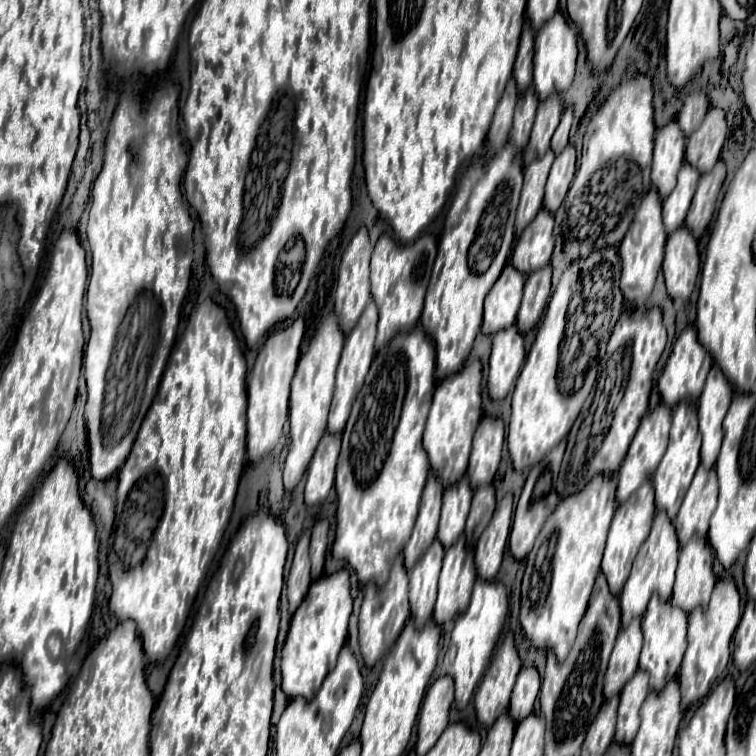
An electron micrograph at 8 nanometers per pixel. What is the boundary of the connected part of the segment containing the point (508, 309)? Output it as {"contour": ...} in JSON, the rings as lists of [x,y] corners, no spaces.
{"contour":[[[507,264],[493,284],[485,298],[485,312],[483,312],[483,334],[493,334],[501,328],[509,328],[515,322],[517,308],[521,304],[525,276],[517,272],[511,264]]]}

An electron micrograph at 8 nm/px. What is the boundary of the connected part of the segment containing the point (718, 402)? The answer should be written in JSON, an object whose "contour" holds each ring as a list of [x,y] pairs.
{"contour":[[[717,364],[711,366],[705,388],[699,396],[699,432],[703,438],[701,446],[701,464],[705,468],[713,468],[721,440],[723,440],[723,430],[721,422],[727,414],[729,402],[731,402],[733,388],[721,374],[721,368]]]}

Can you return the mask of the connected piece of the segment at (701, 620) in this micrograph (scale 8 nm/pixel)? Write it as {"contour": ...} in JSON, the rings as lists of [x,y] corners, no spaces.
{"contour":[[[723,578],[723,580],[715,582],[707,608],[695,608],[689,612],[687,652],[683,656],[681,670],[679,670],[683,708],[687,708],[693,702],[699,702],[699,698],[703,698],[711,690],[711,684],[725,670],[725,666],[729,662],[729,642],[731,642],[731,636],[733,636],[739,620],[741,620],[739,592],[731,578]]]}

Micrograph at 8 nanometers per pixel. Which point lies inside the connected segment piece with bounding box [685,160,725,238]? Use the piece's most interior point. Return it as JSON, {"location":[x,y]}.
{"location":[703,205]}

